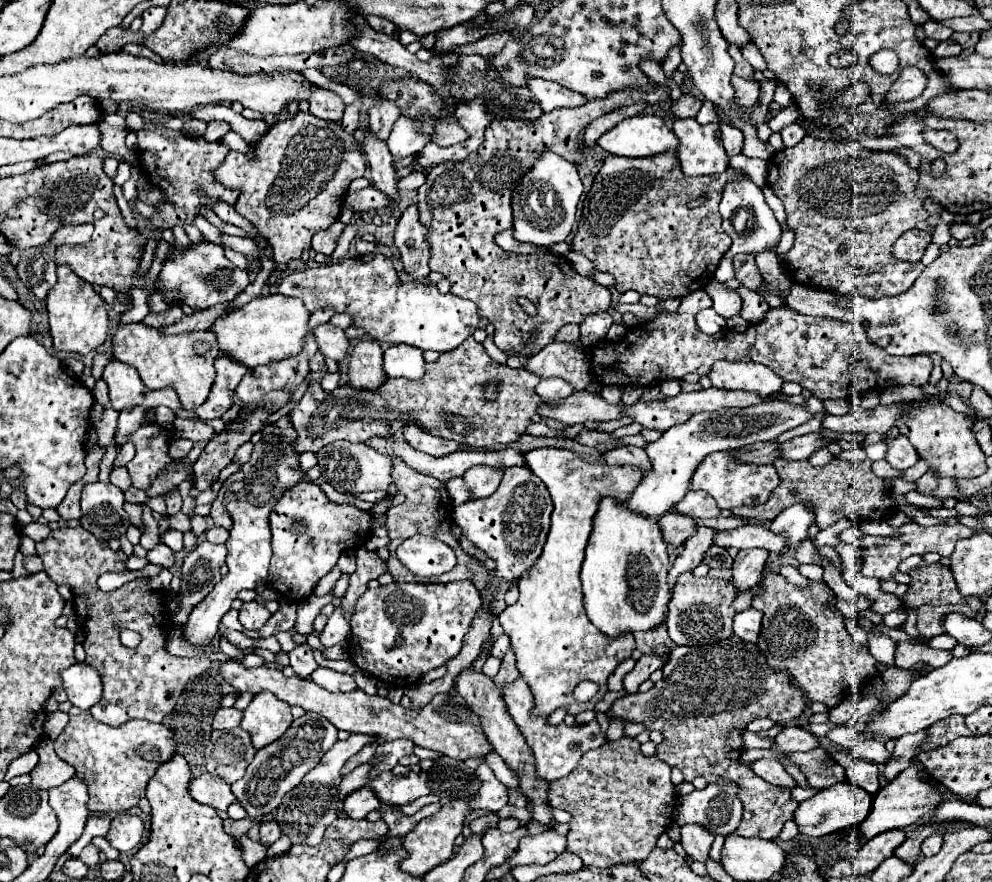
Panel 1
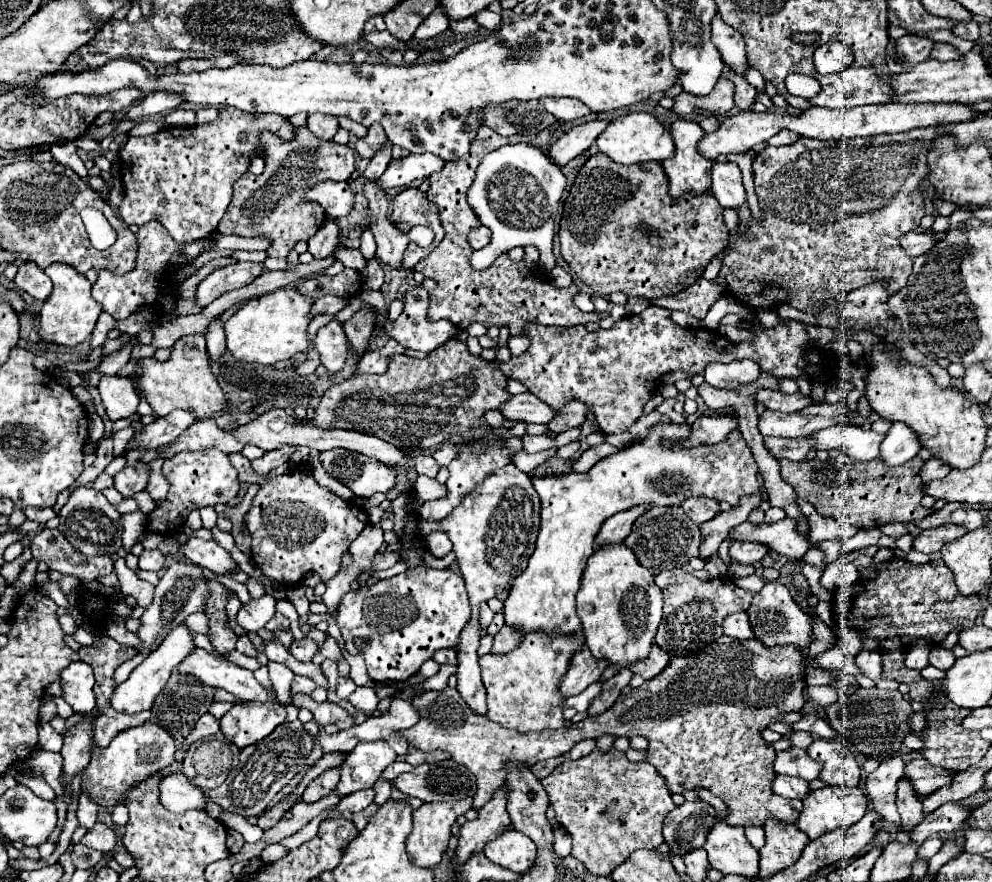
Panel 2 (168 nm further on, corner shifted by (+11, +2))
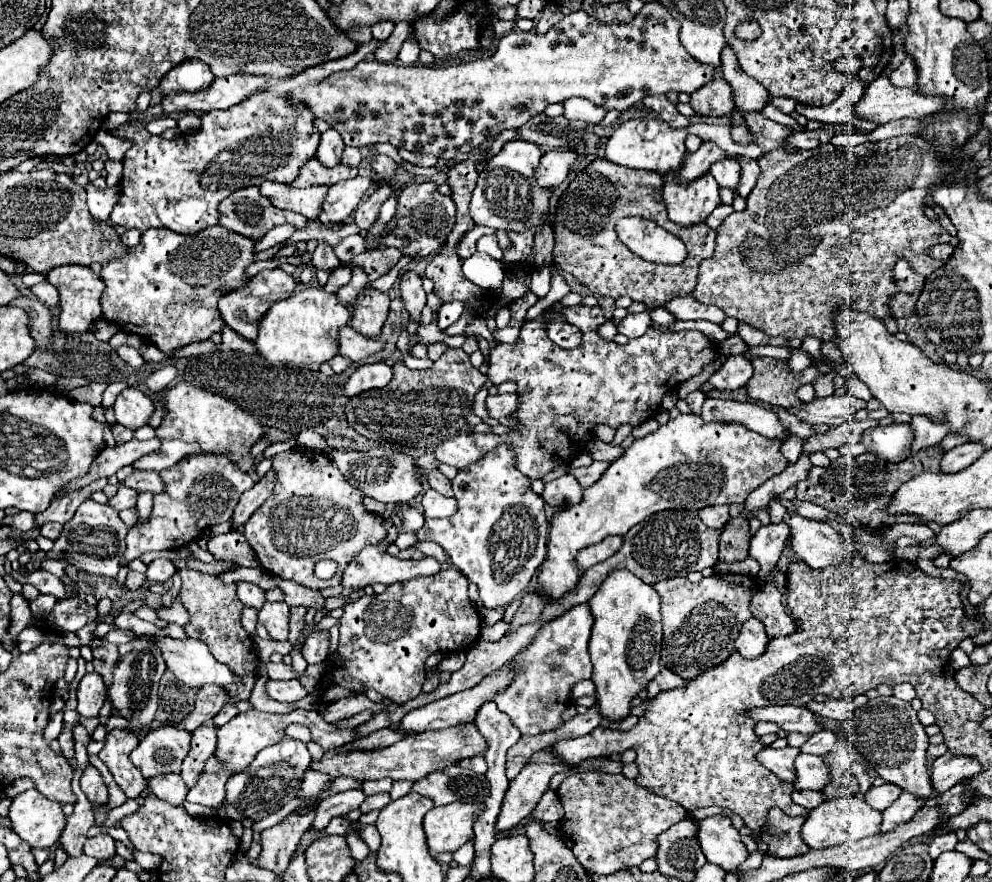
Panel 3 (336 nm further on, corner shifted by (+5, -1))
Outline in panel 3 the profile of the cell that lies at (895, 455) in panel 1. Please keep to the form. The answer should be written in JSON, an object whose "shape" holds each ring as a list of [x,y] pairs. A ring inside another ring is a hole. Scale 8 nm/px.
{"shape":[[[914,416],[912,430],[914,430],[914,452],[940,444],[940,440],[950,432],[946,418],[932,420],[926,416]]]}

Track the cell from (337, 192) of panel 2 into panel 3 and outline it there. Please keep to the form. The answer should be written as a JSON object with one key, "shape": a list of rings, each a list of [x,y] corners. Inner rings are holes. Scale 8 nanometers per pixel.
{"shape":[[[264,182],[260,186],[260,194],[270,198],[270,202],[276,208],[292,210],[312,220],[318,218],[318,210],[322,206],[326,192],[328,192],[328,186],[314,186],[314,188],[304,188],[304,190],[282,186],[278,182]]]}

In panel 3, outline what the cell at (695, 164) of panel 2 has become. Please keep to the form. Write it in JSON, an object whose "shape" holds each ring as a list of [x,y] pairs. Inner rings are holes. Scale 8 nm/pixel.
{"shape":[[[674,174],[664,176],[664,204],[668,210],[668,218],[680,226],[694,226],[704,222],[710,212],[720,204],[718,184],[710,174],[694,180],[688,186],[678,186],[672,178]]]}

